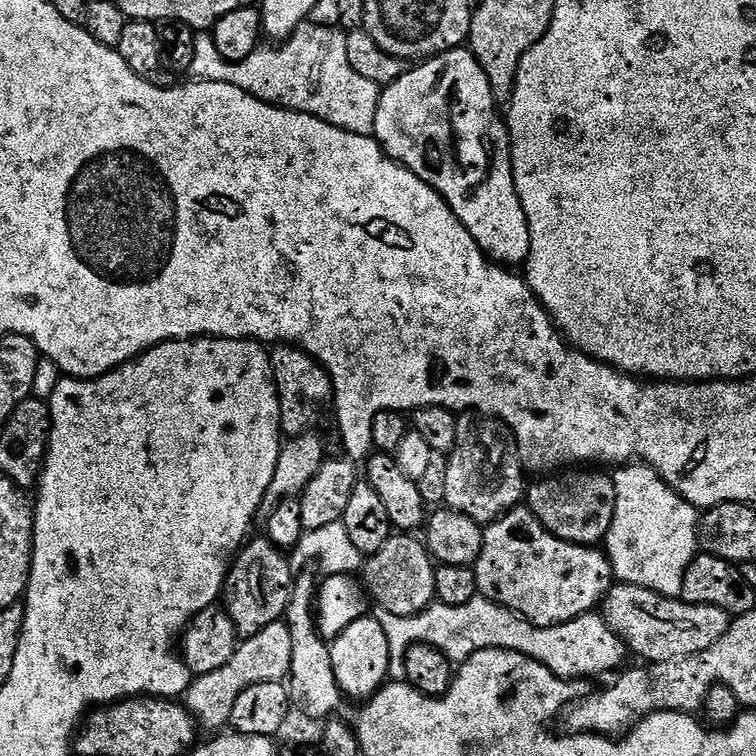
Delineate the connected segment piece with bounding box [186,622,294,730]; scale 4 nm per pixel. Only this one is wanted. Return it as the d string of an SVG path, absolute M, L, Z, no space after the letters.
M284 622L266 626L266 630L262 630L259 634L247 637L247 639L241 643L240 647L236 649L234 658L230 658L230 662L226 662L226 666L222 666L222 670L214 670L214 674L197 676L193 679L193 682L186 693L186 707L188 711L195 716L196 723L201 729L227 729L232 718L234 702L238 702L238 694L242 694L242 690L250 690L250 686L258 686L258 682L287 681L292 675L293 662L294 638L292 637L292 629Z

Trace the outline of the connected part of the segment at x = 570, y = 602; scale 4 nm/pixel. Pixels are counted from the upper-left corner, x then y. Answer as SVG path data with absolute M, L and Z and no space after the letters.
M527 506L511 508L505 516L493 520L484 528L482 550L474 566L478 578L478 593L508 612L514 612L522 620L527 620L536 628L553 628L570 622L579 616L595 613L603 605L604 595L614 583L612 563L608 561L607 551L596 546L571 544L546 528Z

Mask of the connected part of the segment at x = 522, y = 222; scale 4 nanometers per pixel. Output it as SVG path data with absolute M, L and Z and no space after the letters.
M467 47L454 48L409 67L402 78L381 91L375 135L397 164L409 168L448 203L489 260L501 266L516 266L512 264L523 265L531 256L532 235L512 173L510 129L496 109L496 99L490 78L476 57Z

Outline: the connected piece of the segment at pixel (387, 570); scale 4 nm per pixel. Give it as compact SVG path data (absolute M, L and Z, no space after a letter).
M394 534L378 554L366 561L365 585L380 608L399 617L410 617L431 607L436 597L436 564L427 545L412 534Z

